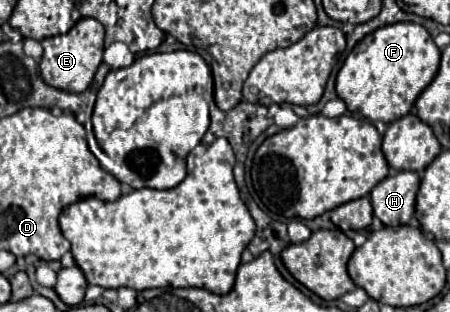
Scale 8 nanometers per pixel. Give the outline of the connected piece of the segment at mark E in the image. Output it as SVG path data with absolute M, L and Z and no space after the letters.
M83 17L65 35L43 39L41 41L43 57L39 61L39 71L43 81L51 87L71 93L85 91L91 85L99 63L103 61L103 37L105 37L103 25L97 19Z

